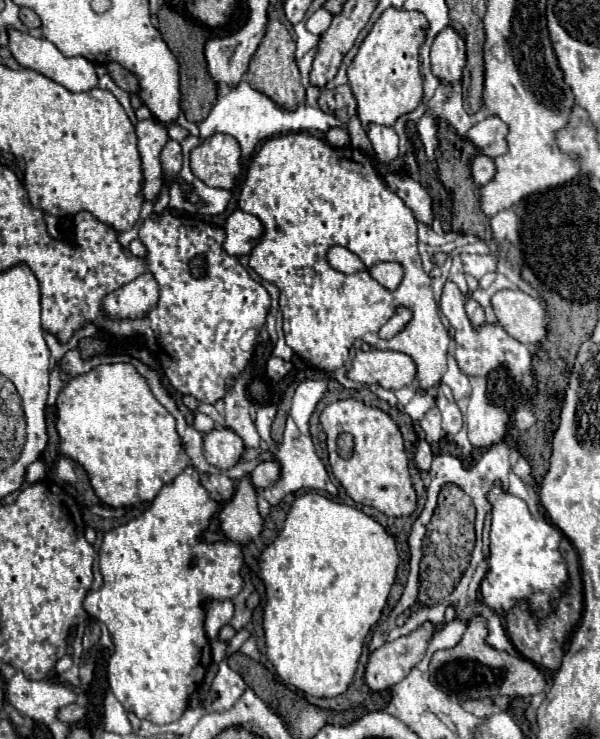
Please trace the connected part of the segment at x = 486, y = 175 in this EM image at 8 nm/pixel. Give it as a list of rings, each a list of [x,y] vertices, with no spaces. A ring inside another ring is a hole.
[[[478,152],[474,158],[472,158],[472,178],[478,186],[486,184],[492,180],[496,172],[496,166],[494,166],[494,160],[490,156],[484,156],[482,152]]]

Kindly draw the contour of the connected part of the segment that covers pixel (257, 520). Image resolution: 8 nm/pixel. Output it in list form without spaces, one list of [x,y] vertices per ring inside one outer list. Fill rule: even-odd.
[[[248,474],[238,482],[232,500],[226,502],[220,510],[220,520],[222,532],[232,542],[244,544],[260,536],[264,522],[256,504],[256,488]]]

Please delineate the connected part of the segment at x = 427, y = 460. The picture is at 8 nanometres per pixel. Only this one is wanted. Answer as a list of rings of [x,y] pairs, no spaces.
[[[420,440],[418,450],[416,450],[416,456],[414,456],[414,462],[416,462],[416,468],[418,470],[430,470],[432,452],[430,452],[430,446],[428,446],[426,440]]]

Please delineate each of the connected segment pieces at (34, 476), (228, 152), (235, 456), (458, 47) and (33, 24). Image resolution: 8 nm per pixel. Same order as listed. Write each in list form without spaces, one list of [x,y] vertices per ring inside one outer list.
[[[36,460],[28,466],[28,472],[26,472],[26,480],[28,482],[38,482],[38,480],[44,480],[46,478],[46,466],[42,460]]]
[[[214,134],[190,152],[190,168],[206,186],[230,190],[242,174],[240,146],[228,134]]]
[[[212,430],[204,436],[204,456],[206,460],[220,468],[232,468],[244,452],[244,442],[232,430]]]
[[[444,28],[432,42],[432,72],[442,82],[454,82],[462,78],[462,68],[466,62],[466,44],[464,38],[452,28]]]
[[[20,8],[20,20],[26,28],[40,28],[40,18],[30,8]]]

